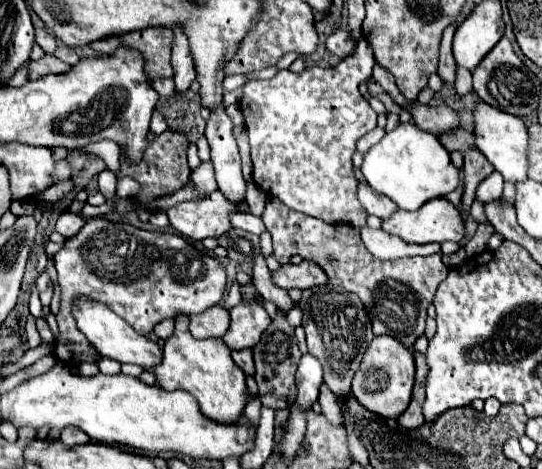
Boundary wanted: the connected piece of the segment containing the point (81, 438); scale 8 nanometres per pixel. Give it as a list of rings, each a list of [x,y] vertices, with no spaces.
[[[65,428],[65,432],[61,432],[61,442],[65,448],[75,448],[89,444],[89,436],[77,428]]]

